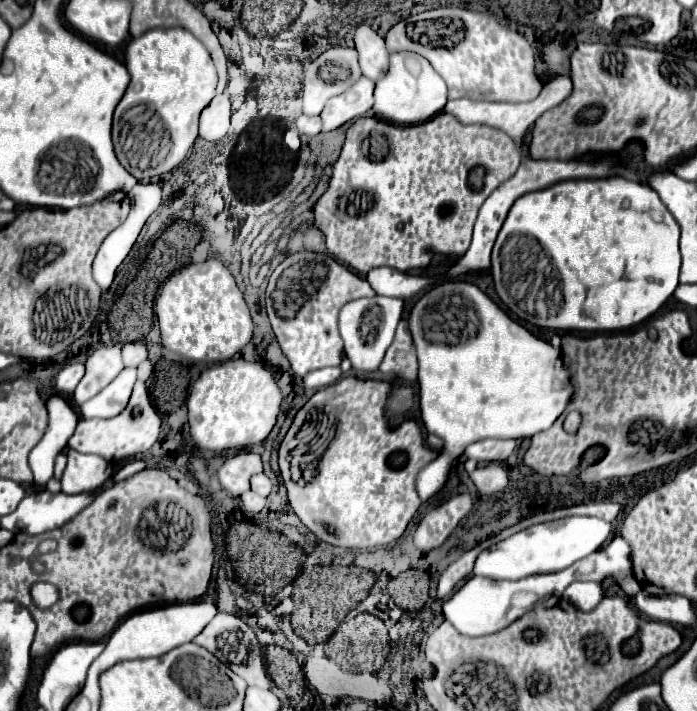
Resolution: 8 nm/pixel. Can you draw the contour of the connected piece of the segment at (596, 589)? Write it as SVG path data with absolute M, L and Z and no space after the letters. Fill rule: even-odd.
M594 580L572 582L570 588L564 590L564 598L570 604L574 604L578 610L590 612L590 610L594 610L602 602L604 588L602 588L602 582L594 582Z

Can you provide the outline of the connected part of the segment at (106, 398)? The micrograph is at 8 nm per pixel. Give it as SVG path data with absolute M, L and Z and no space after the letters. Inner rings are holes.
M124 366L122 372L94 398L80 406L82 418L112 418L128 404L132 386L136 382L138 366Z

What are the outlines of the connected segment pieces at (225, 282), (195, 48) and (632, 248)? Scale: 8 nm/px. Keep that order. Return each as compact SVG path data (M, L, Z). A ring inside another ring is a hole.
M220 260L188 264L168 276L156 292L154 314L160 324L162 346L192 362L224 362L238 354L252 338L252 318L234 276Z
M154 28L144 32L138 38L132 38L124 48L124 64L130 74L130 84L116 106L114 112L114 124L112 124L112 142L118 162L140 182L150 182L152 176L170 172L176 168L190 152L196 136L198 136L198 116L202 108L212 100L216 94L216 82L218 74L210 60L210 54L206 52L204 44L196 40L190 32L184 28ZM138 104L150 104L154 112L160 116L164 130L170 134L172 148L166 154L164 162L158 162L156 166L142 166L136 162L128 162L128 152L124 152L124 132L122 130L122 116L126 110L138 106Z
M622 176L606 178L606 180L562 180L554 186L548 186L544 190L528 192L520 196L514 206L508 212L508 218L496 238L496 244L492 248L492 278L494 288L500 296L500 300L520 318L540 328L552 328L552 330L582 330L582 332L604 332L604 330L624 330L630 326L640 324L648 316L652 316L676 290L678 286L678 270L680 270L680 252L678 252L678 238L680 238L680 226L676 218L668 212L656 190L652 190L648 184L640 184L634 180L626 180Z

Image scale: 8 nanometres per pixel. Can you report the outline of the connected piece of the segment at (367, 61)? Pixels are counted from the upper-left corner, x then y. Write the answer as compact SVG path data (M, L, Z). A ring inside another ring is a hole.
M358 26L354 32L354 48L358 52L358 64L366 78L378 80L386 74L388 64L388 52L384 46L384 40L370 28L370 26Z

